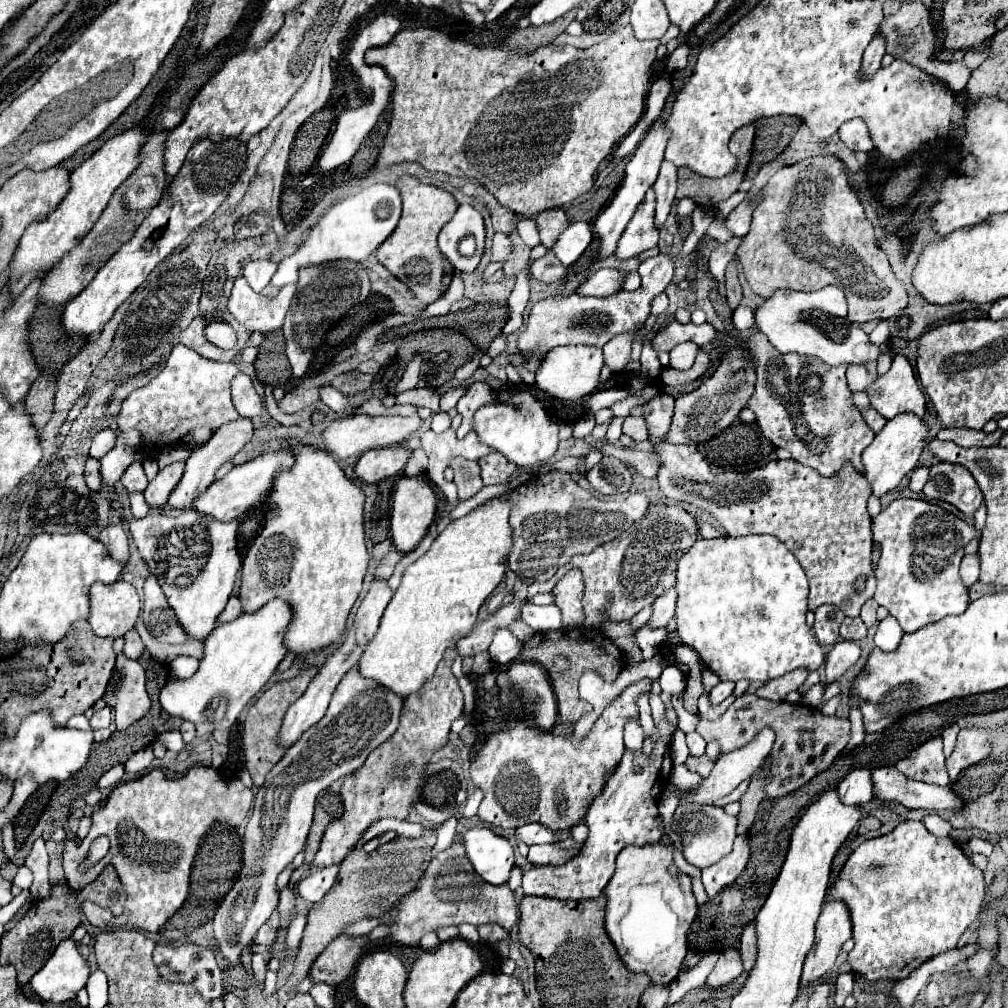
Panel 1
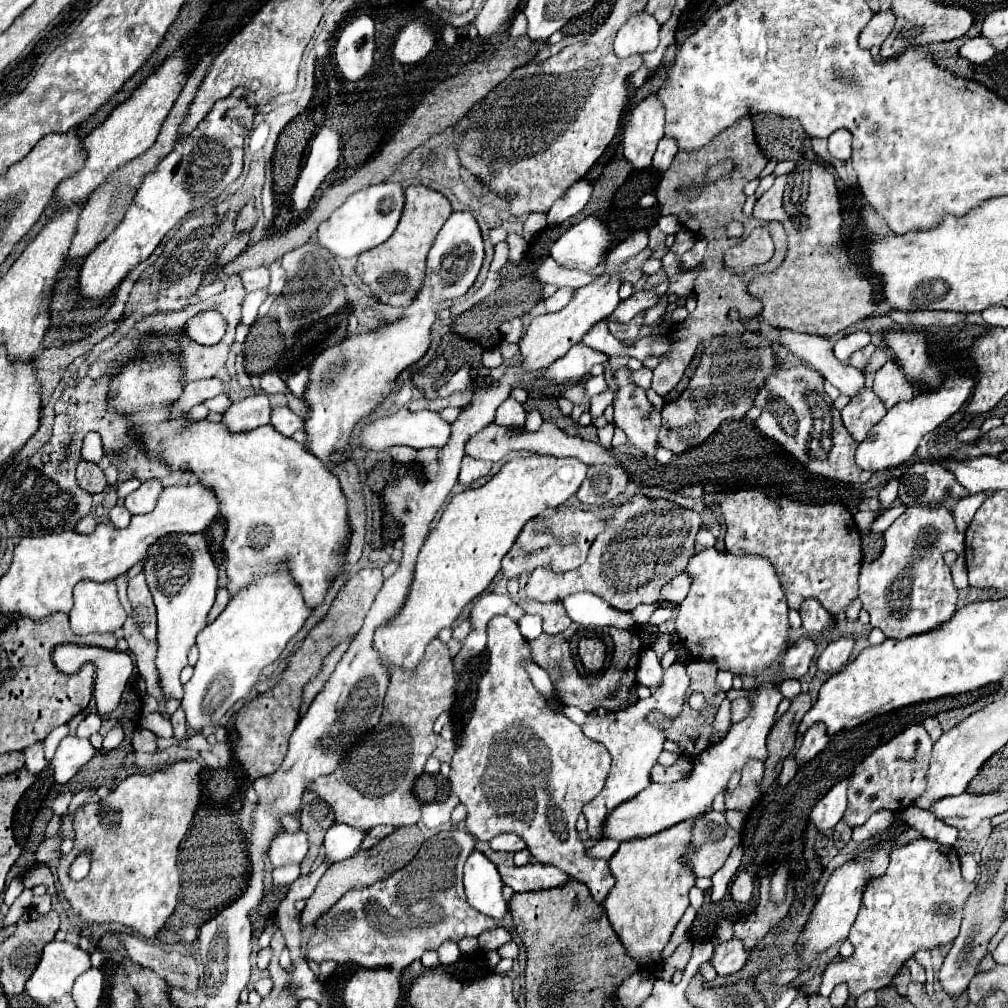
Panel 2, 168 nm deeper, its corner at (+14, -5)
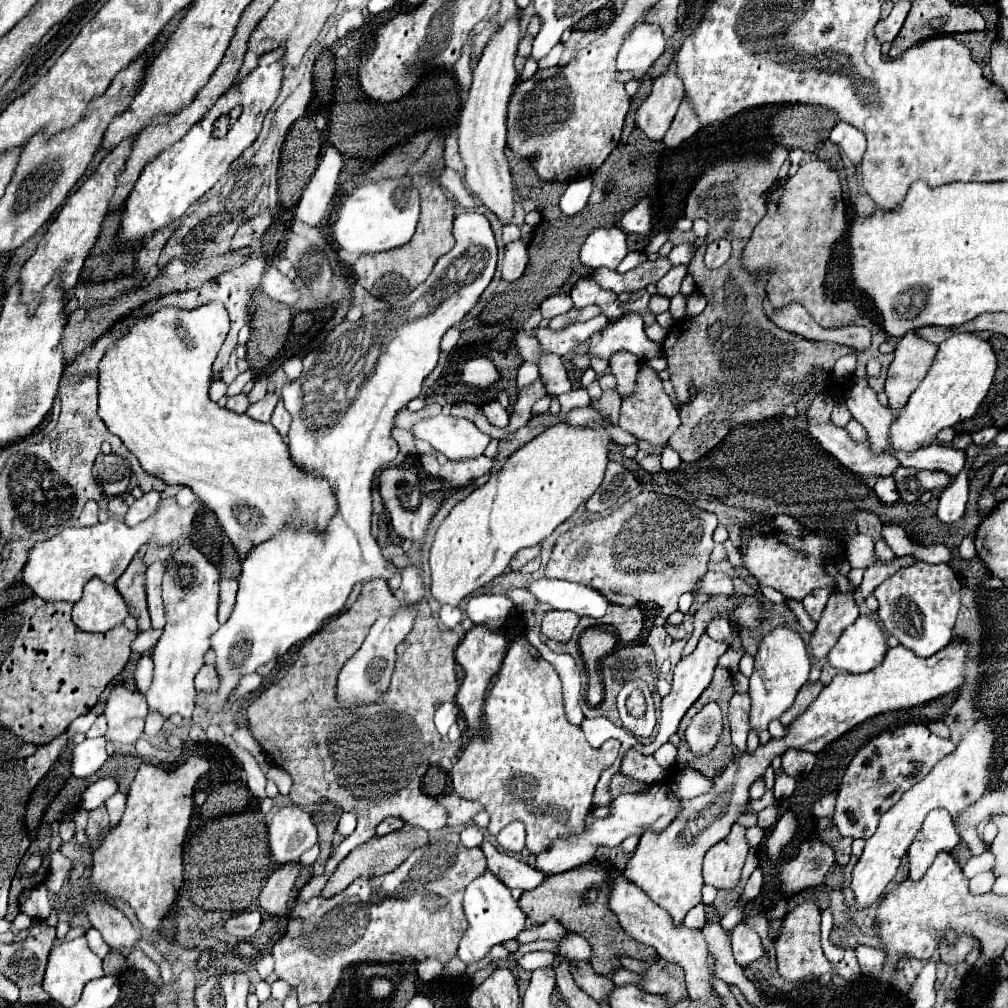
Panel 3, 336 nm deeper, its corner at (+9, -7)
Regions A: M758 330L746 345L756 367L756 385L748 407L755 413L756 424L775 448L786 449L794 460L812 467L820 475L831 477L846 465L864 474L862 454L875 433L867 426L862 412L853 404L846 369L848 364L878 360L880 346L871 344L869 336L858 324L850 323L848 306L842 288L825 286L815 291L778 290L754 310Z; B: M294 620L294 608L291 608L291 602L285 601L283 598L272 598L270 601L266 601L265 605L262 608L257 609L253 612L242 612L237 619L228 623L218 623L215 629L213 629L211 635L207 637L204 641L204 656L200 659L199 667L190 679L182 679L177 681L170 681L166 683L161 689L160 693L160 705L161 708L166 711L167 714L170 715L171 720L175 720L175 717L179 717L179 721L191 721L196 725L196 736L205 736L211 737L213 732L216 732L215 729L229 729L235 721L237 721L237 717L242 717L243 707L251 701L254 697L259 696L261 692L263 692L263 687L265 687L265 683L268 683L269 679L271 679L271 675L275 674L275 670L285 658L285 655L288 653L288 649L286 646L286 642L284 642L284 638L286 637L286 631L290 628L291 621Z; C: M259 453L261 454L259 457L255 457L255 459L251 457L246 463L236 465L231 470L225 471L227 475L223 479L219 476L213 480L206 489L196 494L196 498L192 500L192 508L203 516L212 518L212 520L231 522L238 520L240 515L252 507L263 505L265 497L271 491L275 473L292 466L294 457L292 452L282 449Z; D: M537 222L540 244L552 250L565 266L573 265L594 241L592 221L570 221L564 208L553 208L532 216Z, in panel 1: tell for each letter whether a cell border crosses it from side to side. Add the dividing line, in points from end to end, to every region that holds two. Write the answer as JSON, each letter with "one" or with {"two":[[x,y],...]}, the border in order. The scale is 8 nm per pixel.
{"A":{"two":[[758,330],[781,352],[799,352],[819,358],[828,364],[845,366]]},"B":"one","C":"one","D":{"two":[[571,221],[554,242],[552,249]]}}

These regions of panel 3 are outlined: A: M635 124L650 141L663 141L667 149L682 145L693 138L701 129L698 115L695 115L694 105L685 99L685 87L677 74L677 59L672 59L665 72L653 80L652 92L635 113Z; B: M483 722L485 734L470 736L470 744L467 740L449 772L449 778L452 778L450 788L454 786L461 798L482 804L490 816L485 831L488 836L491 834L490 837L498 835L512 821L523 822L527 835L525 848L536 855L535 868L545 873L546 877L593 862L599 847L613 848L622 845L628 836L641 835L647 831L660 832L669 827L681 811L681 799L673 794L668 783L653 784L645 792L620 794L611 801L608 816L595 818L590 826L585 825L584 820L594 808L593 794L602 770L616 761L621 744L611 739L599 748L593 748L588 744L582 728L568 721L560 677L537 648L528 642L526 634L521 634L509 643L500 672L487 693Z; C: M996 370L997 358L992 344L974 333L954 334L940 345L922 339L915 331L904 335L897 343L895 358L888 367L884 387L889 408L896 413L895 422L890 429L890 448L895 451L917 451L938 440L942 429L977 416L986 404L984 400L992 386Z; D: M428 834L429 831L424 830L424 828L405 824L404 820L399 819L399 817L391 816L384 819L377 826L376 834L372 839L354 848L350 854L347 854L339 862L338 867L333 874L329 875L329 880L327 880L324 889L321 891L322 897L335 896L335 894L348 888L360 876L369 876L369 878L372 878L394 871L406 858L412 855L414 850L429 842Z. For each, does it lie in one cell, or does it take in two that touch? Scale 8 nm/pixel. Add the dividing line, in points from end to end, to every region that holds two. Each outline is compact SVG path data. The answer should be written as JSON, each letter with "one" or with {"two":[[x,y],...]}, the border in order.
{"A":{"two":[[685,99],[679,104],[670,125],[665,131],[663,140]]},"B":{"two":[[585,825],[579,832],[560,835],[536,855]]},"C":{"two":[[939,345],[926,374],[896,414]]},"D":{"two":[[405,825],[383,835],[375,836]]}}

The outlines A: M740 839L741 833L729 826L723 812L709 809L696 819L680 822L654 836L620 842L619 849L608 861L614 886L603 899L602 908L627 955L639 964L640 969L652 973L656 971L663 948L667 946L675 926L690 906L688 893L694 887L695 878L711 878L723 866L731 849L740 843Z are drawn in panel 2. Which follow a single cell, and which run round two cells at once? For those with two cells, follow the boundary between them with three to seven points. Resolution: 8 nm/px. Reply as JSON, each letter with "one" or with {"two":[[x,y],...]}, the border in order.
{"A":{"two":[[694,819],[690,829],[688,846],[681,855],[681,861],[696,876]]}}

